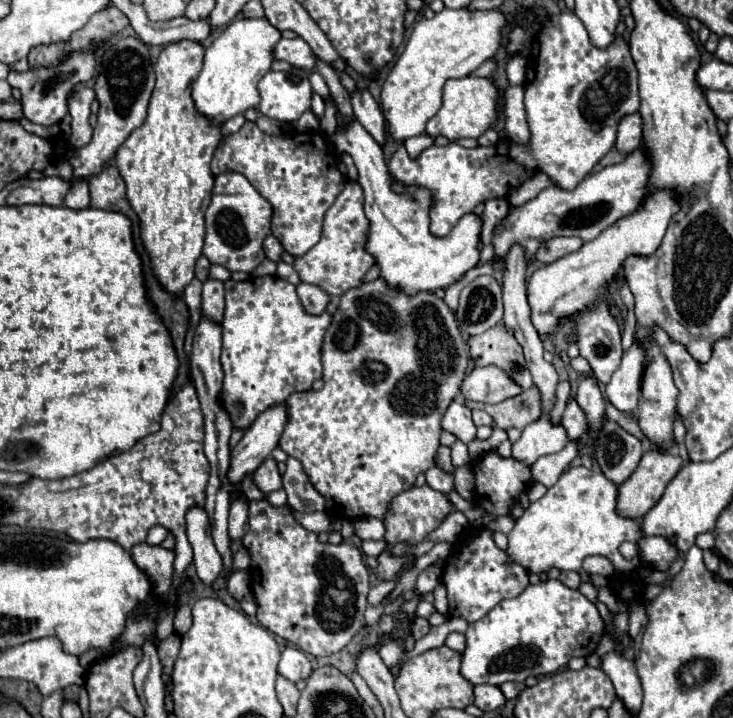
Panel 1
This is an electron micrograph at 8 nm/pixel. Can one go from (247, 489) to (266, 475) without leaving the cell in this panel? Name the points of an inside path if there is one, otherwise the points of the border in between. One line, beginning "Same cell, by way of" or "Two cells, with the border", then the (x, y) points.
Two cells, with the border (252, 474), (253, 482), (259, 487), (259, 490), (261, 490), (261, 492), (263, 492), (263, 494), (266, 495)

